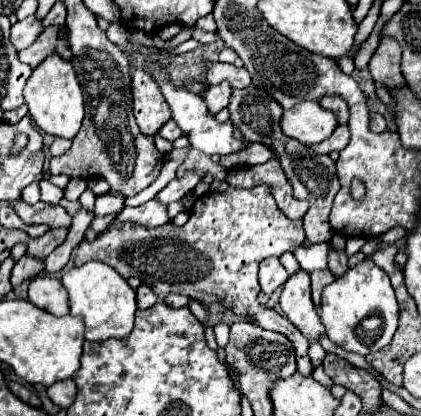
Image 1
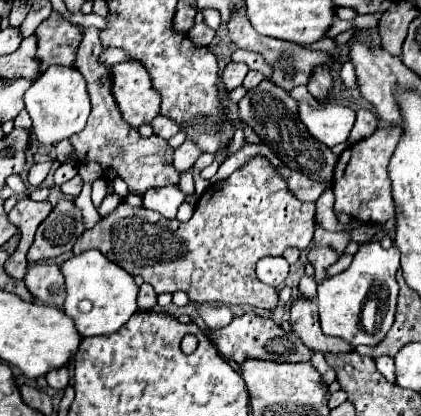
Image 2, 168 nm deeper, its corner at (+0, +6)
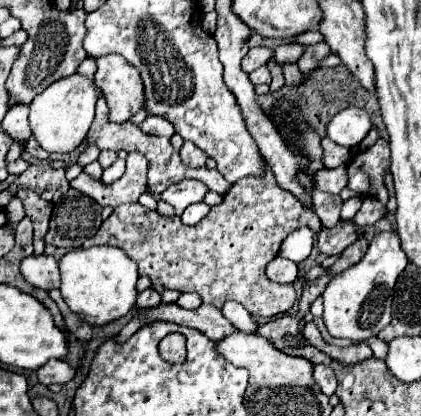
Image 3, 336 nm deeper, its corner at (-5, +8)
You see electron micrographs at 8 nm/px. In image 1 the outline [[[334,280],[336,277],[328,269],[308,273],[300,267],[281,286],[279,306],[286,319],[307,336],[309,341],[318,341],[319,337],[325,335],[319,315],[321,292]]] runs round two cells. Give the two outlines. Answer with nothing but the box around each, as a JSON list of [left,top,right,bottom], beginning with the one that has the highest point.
[[279,267,325,341],[310,270,336,311]]

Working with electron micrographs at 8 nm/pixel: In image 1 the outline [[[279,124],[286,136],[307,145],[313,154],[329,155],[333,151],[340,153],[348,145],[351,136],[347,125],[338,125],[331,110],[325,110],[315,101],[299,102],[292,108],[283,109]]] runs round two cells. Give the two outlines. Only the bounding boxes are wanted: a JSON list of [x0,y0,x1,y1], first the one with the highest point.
[[279,101,338,145],[307,125,351,155]]

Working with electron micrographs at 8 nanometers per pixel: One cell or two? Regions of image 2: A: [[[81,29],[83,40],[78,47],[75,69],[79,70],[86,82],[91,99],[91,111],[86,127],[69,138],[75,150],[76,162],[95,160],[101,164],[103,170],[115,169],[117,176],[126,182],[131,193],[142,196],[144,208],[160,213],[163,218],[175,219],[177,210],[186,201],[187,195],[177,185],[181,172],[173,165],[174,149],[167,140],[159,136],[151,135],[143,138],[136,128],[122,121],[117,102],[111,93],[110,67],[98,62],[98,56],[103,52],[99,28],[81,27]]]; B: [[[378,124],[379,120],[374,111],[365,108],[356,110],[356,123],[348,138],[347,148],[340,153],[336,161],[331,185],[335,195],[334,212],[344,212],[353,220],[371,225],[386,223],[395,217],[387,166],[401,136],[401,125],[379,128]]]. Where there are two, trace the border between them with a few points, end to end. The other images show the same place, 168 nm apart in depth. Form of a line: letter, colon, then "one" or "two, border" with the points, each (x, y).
A: two, border (176, 185), (168, 184), (154, 187), (141, 195)
B: two, border (379, 128), (366, 137), (347, 145)

